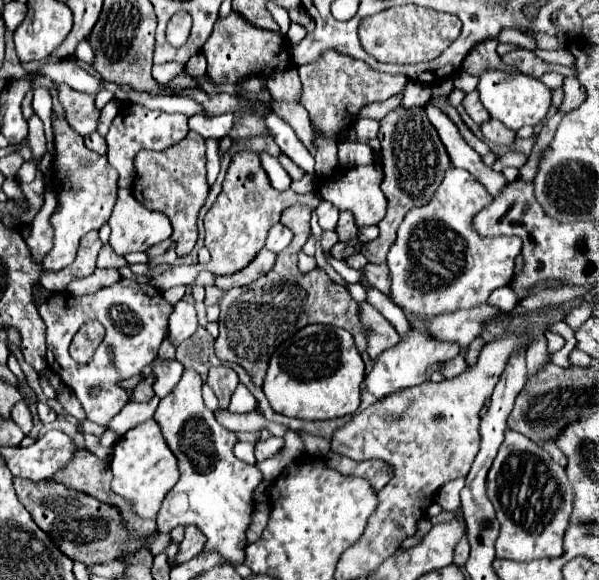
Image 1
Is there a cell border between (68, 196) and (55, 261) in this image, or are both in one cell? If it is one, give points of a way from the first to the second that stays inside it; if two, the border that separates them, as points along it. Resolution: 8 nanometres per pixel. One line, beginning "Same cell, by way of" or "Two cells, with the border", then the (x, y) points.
Same cell, by way of (65, 229)

